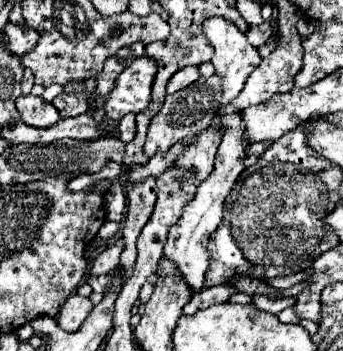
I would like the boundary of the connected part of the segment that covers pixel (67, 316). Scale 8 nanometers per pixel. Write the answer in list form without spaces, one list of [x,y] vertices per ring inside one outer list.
[[[73,293],[73,297],[69,297],[69,301],[65,301],[65,305],[59,309],[57,323],[63,331],[77,331],[81,323],[87,319],[87,315],[91,313],[91,309],[93,303],[87,297]]]

